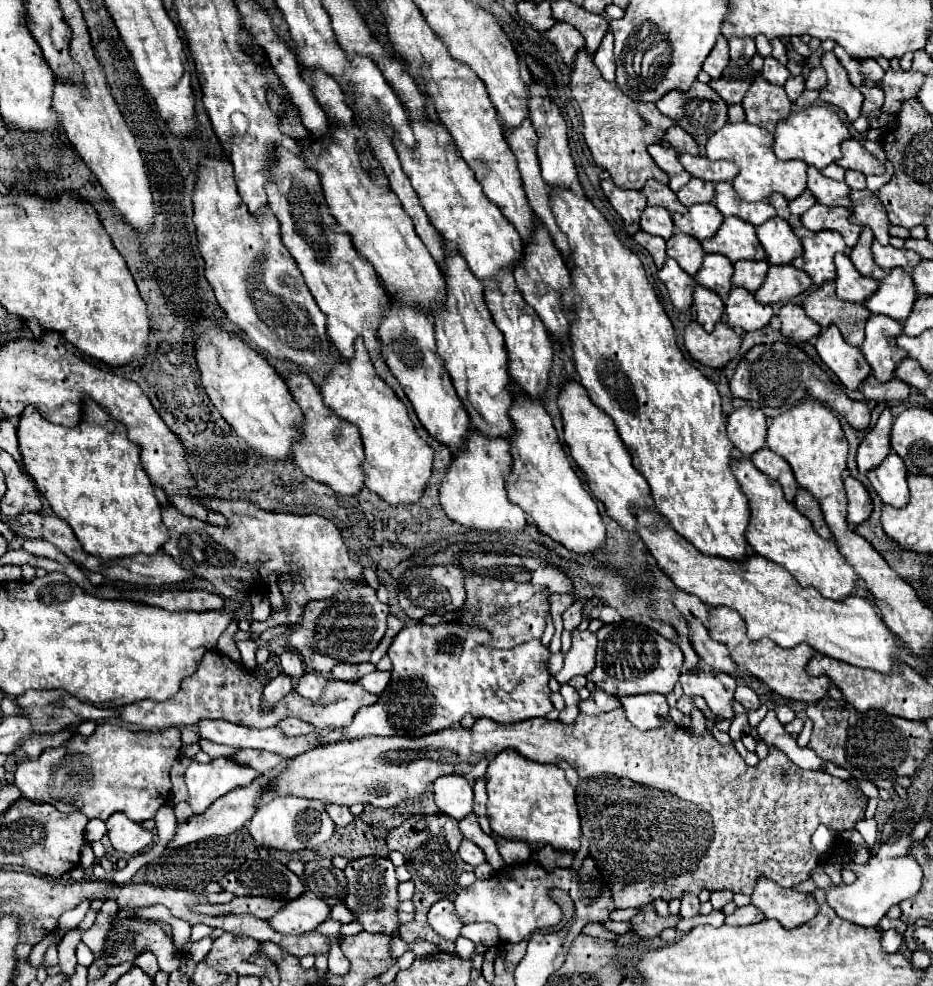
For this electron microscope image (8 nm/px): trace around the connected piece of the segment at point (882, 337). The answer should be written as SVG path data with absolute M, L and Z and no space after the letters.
M871 315L865 327L865 343L861 347L873 375L879 381L891 381L897 365L907 357L907 351L897 347L895 339L903 333L903 325L887 315Z

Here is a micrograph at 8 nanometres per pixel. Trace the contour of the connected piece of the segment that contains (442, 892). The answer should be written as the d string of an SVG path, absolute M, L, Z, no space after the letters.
M427 815L425 817L429 827L423 833L415 833L411 829L411 825L415 823L415 817L405 819L399 827L391 829L387 833L387 847L389 851L399 851L405 857L405 867L411 873L411 881L415 885L415 893L411 897L411 901L415 903L415 919L411 923L401 925L401 939L405 943L413 943L417 939L427 939L431 943L435 943L439 949L447 949L447 953L455 953L455 943L443 939L439 933L435 933L429 925L427 925L427 911L431 909L431 905L447 895L453 893L457 879L463 871L475 871L471 865L463 863L463 859L457 855L457 847L463 839L457 819L451 819L449 815Z

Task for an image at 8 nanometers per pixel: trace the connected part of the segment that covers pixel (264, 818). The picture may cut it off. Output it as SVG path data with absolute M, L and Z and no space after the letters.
M275 797L257 809L247 829L259 847L271 847L277 851L295 853L303 849L313 849L331 839L335 823L331 823L331 817L325 811L325 803L299 797Z

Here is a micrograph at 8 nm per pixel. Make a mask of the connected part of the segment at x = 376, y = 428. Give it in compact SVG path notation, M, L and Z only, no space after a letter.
M363 343L355 345L353 359L339 359L339 363L327 373L319 391L327 407L331 407L341 419L357 425L361 431L365 449L365 485L391 505L415 503L419 495L423 495L423 487L431 477L433 451L417 435L405 403L401 403L395 391L375 375Z

